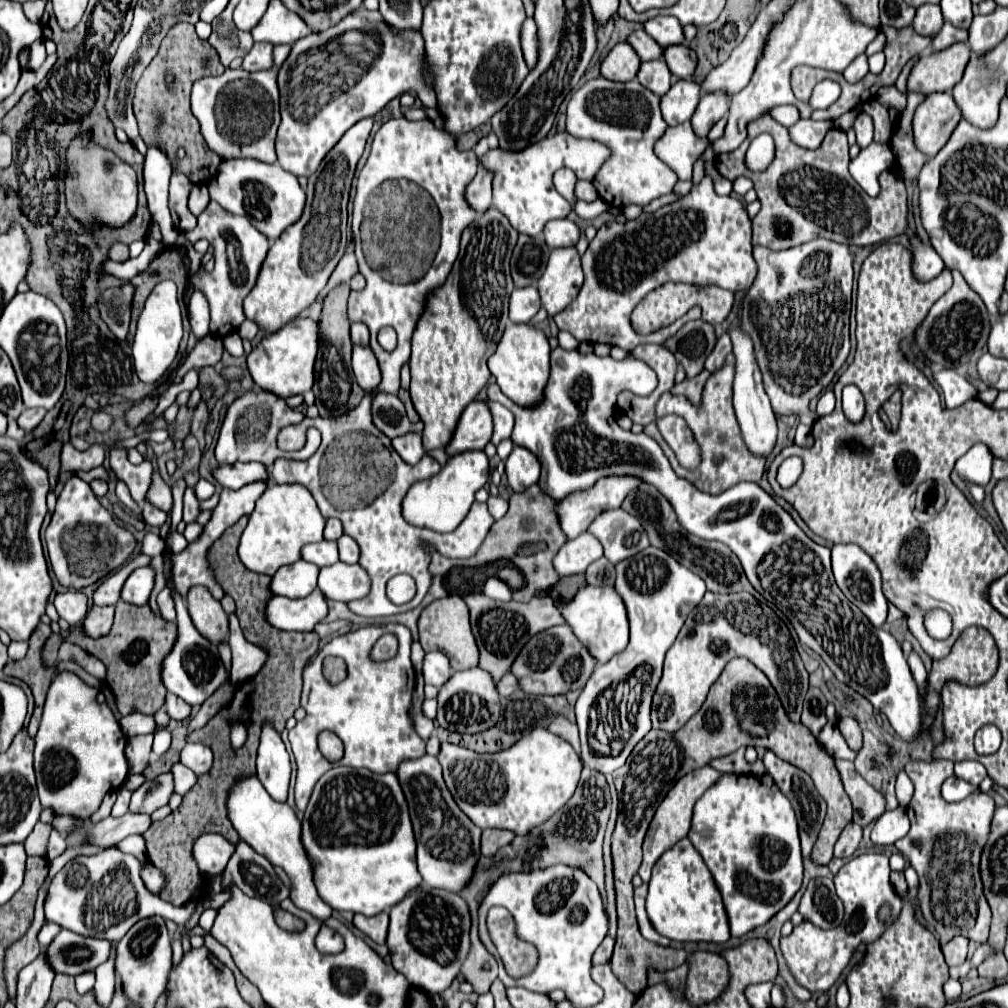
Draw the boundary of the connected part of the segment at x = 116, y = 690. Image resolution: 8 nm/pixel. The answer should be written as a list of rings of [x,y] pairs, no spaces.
[[[120,601],[116,605],[116,619],[108,635],[92,639],[82,631],[82,625],[70,627],[68,643],[82,647],[86,653],[98,657],[106,665],[106,683],[112,689],[118,709],[122,715],[128,715],[136,707],[144,715],[152,715],[162,707],[166,689],[160,679],[160,663],[170,653],[170,647],[176,639],[176,625],[154,615],[148,605],[130,605]]]

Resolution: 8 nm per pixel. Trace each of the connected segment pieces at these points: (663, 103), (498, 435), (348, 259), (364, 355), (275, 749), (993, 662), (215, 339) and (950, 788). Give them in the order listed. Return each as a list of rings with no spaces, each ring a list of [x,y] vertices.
[[[678,79],[672,83],[666,95],[660,99],[660,111],[664,121],[674,127],[678,123],[690,121],[690,115],[694,113],[694,107],[700,99],[700,87],[698,83],[690,79]]]
[[[484,399],[484,403],[488,405],[488,409],[492,413],[492,421],[494,421],[494,431],[492,431],[490,443],[498,445],[502,439],[510,437],[512,427],[514,427],[514,415],[506,407],[502,407],[500,403],[496,403],[496,401]]]
[[[345,253],[331,275],[336,285],[349,282],[358,272],[358,263],[354,253]]]
[[[353,345],[352,370],[355,381],[358,381],[358,385],[368,393],[368,391],[374,391],[380,383],[380,371],[378,371],[378,365],[376,365],[376,357],[372,353],[370,347],[366,345]]]
[[[262,723],[260,747],[258,747],[258,779],[266,787],[272,799],[286,801],[290,781],[288,751],[272,723]]]
[[[970,627],[970,629],[962,631],[954,643],[950,655],[944,657],[942,661],[932,663],[932,669],[930,669],[928,679],[926,679],[926,683],[928,683],[926,685],[926,697],[922,699],[922,729],[928,729],[932,725],[934,717],[938,713],[938,707],[940,707],[940,691],[948,681],[958,681],[958,683],[968,685],[968,687],[982,685],[994,675],[996,667],[998,667],[998,649],[996,649],[992,635],[982,627]]]
[[[206,335],[204,339],[200,339],[194,349],[188,353],[186,361],[190,369],[202,369],[206,365],[216,365],[222,357],[222,351],[224,351],[224,345],[222,345],[222,339],[218,335]]]
[[[948,777],[944,783],[942,783],[942,797],[948,801],[948,803],[954,803],[954,801],[962,801],[966,799],[966,795],[970,795],[972,791],[976,791],[974,785],[958,779],[958,777]]]

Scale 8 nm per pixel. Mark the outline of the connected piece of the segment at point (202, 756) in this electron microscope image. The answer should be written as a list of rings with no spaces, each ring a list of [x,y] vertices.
[[[186,743],[180,751],[180,763],[192,769],[196,775],[202,775],[212,765],[212,751],[200,743]]]

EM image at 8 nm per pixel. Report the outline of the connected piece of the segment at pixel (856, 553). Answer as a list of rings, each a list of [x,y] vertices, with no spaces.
[[[838,543],[832,545],[832,573],[834,581],[840,587],[840,591],[846,595],[850,603],[854,603],[874,627],[882,627],[886,621],[886,611],[888,611],[888,601],[882,593],[882,579],[876,563],[872,561],[870,555],[866,555],[858,545],[854,543]]]

